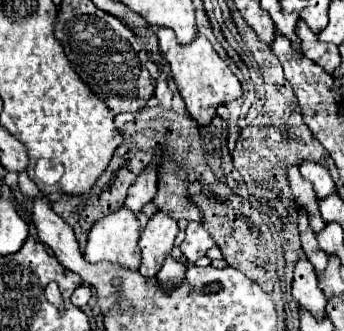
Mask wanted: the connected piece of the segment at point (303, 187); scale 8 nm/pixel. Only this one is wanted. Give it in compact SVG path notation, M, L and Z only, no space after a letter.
M290 166L290 168L288 168L288 182L290 182L290 190L292 190L292 194L294 194L296 204L302 206L302 208L308 212L312 230L314 230L314 232L320 232L326 222L320 218L318 198L316 198L314 190L312 190L312 184L300 176L298 166Z

